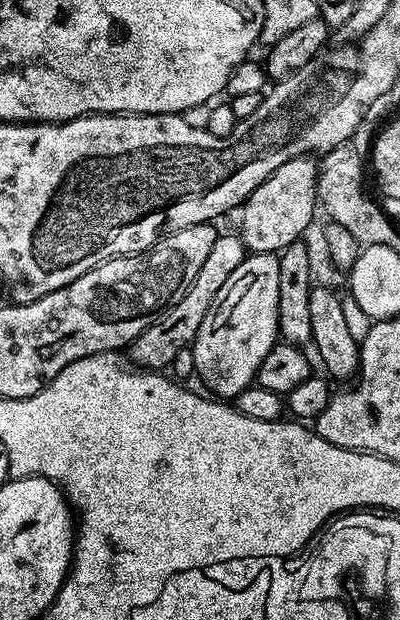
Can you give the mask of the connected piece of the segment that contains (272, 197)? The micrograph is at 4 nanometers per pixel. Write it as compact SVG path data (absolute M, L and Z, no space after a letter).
M311 157L295 158L282 164L244 203L240 214L239 237L253 254L276 254L283 252L291 242L303 239L304 229L312 222L316 210L318 214L318 195L316 175L318 166Z

